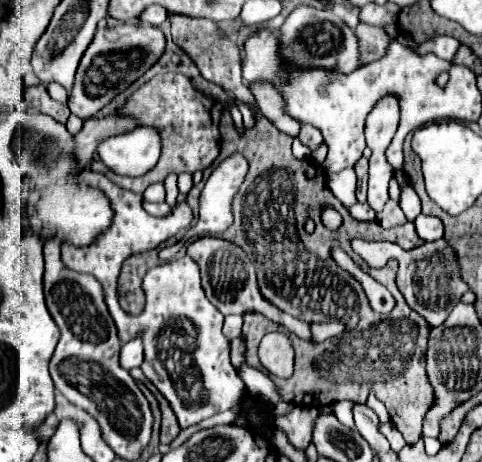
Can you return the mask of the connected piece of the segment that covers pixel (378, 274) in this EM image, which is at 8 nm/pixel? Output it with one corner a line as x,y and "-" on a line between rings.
392,263
392,265
386,265
386,267
382,267
382,269
370,269
370,267
368,267
368,273
370,273
376,281
380,281
382,285
394,287
396,269
398,269
398,263

